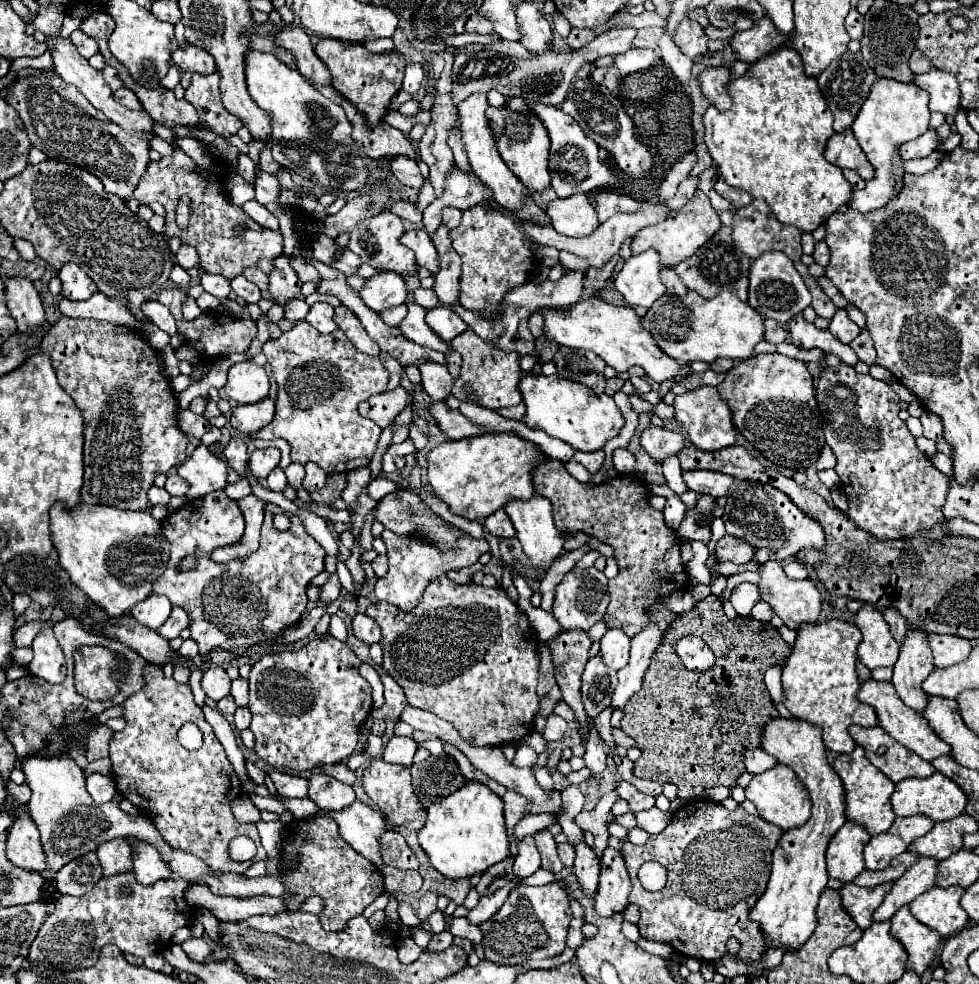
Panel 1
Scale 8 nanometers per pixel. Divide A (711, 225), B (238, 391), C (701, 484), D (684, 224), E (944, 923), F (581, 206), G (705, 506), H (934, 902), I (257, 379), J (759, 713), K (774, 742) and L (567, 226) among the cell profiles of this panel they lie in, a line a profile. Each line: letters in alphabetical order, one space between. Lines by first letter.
A D
B I
C
E H
F L
G
J
K

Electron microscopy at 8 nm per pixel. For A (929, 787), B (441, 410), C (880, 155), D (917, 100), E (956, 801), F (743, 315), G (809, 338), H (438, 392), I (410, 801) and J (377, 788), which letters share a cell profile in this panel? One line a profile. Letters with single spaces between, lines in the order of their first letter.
A E
B
C D
F
G
H
I J

